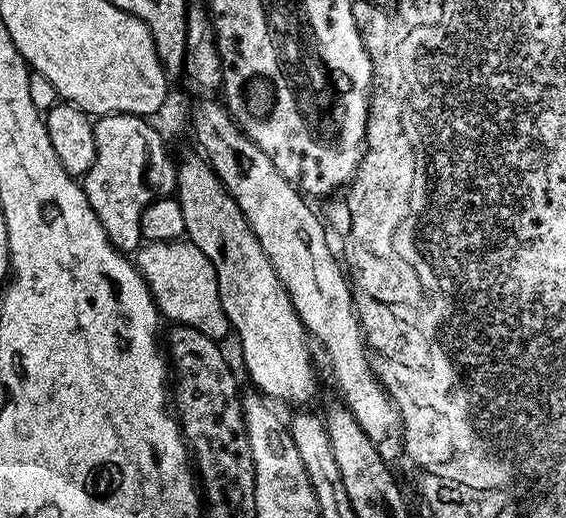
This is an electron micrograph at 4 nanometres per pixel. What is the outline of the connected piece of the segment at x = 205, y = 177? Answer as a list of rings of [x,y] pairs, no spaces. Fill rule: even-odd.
[[[193,153],[186,160],[177,164],[178,185],[176,198],[184,213],[186,226],[185,238],[212,261],[212,269],[216,269],[216,281],[220,289],[220,305],[224,305],[224,313],[228,317],[233,334],[238,334],[238,347],[242,350],[242,363],[255,383],[257,390],[271,400],[283,399],[286,403],[306,405],[318,391],[318,379],[314,376],[314,363],[310,360],[311,340],[306,327],[300,321],[296,309],[292,305],[290,295],[284,289],[280,277],[276,277],[276,269],[268,261],[256,233],[248,225],[240,205],[224,189],[217,173],[211,168],[201,154]]]

